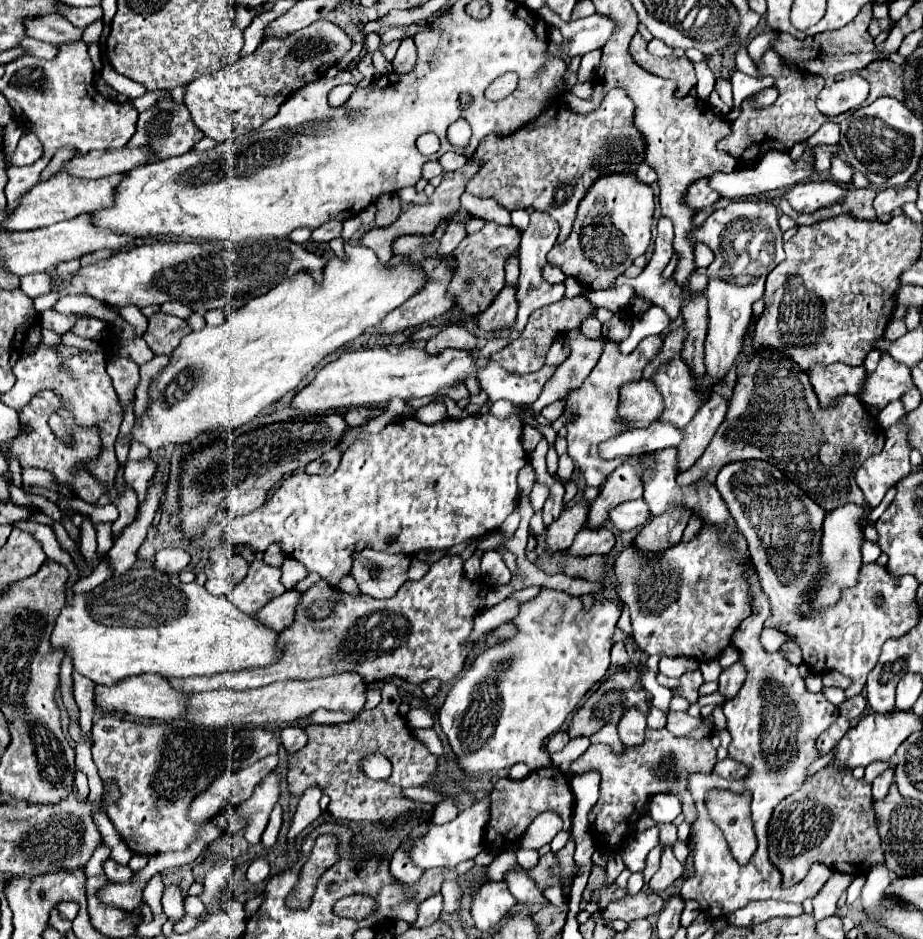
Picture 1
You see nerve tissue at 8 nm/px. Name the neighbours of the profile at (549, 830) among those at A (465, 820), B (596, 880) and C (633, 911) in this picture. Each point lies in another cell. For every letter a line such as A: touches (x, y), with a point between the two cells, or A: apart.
A: apart
B: apart
C: apart

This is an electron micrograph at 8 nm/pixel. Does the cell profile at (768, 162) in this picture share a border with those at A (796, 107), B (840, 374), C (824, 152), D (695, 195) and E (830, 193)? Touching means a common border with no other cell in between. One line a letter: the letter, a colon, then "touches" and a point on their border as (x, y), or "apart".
A: touches (770, 151)
B: apart
C: touches (813, 160)
D: touches (713, 188)
E: touches (802, 181)

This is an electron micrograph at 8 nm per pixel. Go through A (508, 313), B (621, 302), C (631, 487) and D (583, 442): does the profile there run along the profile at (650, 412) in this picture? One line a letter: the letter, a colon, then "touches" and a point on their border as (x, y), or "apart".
A: apart
B: apart
C: apart
D: touches (618, 401)

